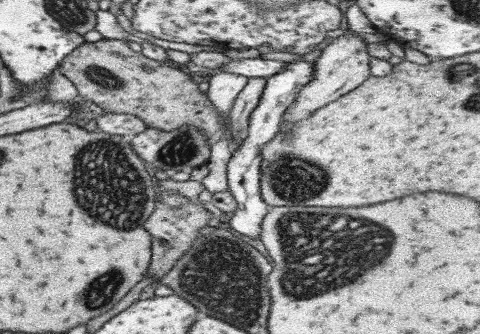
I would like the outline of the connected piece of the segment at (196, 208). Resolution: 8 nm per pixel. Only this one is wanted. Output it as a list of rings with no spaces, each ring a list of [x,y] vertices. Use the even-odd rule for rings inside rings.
[[[159,193],[155,194],[153,201],[155,201],[153,212],[144,222],[144,228],[149,233],[152,244],[150,268],[144,275],[144,279],[152,278],[152,280],[158,281],[174,266],[175,261],[186,252],[199,232],[213,223],[213,219],[211,219],[211,214],[205,210],[203,203],[187,202],[179,208],[171,210],[167,204],[159,201]]]

